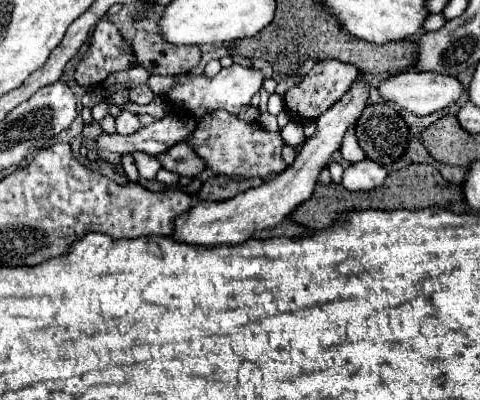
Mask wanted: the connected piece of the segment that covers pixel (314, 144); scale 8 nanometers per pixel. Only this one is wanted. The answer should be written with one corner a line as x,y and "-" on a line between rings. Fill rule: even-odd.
359,76
357,82
353,84
353,88
339,102
335,102
327,112
323,112
317,118
315,136
305,140
301,154
295,158
295,162
287,170
283,170
277,178
261,184
259,188
237,194
231,200
199,202
189,212
183,212
173,220
171,238
177,242
183,242
183,244
203,246
203,248
213,248
213,246
223,246
223,244
231,246
231,244
245,242
255,230
265,230
265,228
277,226
285,216
289,216
301,202
305,202
313,194
313,188
317,184
321,168
327,164
329,156
335,150
339,150
347,126
355,124
361,110
365,108
367,90
369,90
369,84
363,82

